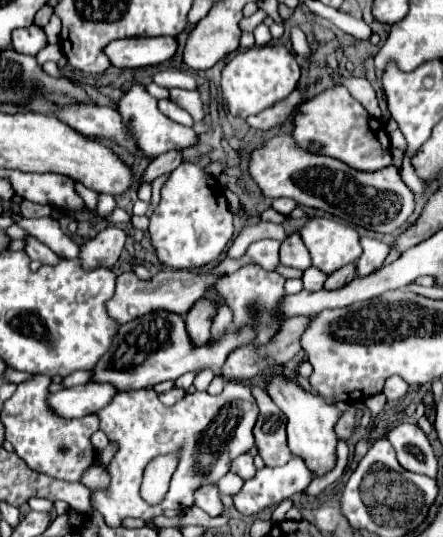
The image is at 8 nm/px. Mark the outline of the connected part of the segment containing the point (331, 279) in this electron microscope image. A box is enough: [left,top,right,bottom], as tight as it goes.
[324,264,356,290]

